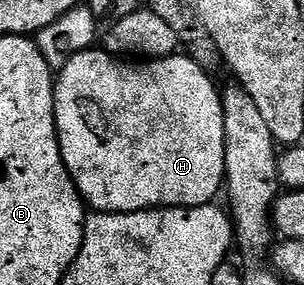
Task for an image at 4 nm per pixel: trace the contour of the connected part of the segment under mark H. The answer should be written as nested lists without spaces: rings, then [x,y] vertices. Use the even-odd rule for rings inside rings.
[[[90,49],[71,57],[71,61],[67,61],[67,65],[60,68],[53,84],[53,108],[59,149],[67,173],[77,186],[77,192],[94,212],[114,211],[126,215],[132,211],[152,211],[155,207],[201,207],[204,203],[213,203],[216,195],[222,194],[225,182],[223,105],[219,87],[209,79],[212,79],[210,72],[205,71],[194,59],[184,53],[174,53],[165,59],[122,61],[104,49]]]

